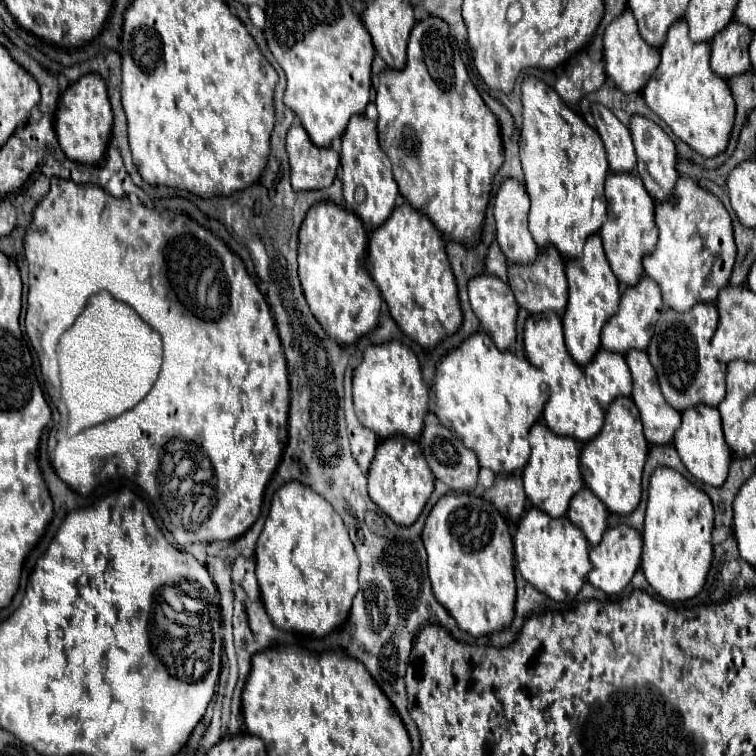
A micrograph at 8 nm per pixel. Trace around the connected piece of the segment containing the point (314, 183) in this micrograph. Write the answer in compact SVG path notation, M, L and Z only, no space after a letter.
M299 122L287 132L287 154L295 192L319 190L333 184L339 168L339 154L333 148L315 146Z

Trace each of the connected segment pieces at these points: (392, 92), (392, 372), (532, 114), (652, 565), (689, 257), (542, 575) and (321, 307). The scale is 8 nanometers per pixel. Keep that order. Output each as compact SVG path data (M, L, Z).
M427 16L413 26L407 44L407 64L403 70L385 68L379 74L375 104L379 110L379 144L391 160L399 192L413 208L429 216L441 234L463 244L477 242L485 220L491 180L501 168L501 136L497 118L473 86L467 66L461 60L457 40L445 20Z
M399 340L369 346L353 372L353 402L357 420L379 438L401 434L417 440L423 430L423 418L429 412L429 388L413 350Z
M535 76L521 84L523 126L519 138L525 188L531 198L529 230L539 248L553 244L563 258L581 258L585 240L599 232L607 218L603 194L609 164L601 136L559 94Z
M657 468L649 484L649 500L643 530L641 568L647 582L665 600L679 602L697 596L711 566L713 546L713 504L711 498L695 488L673 468Z
M679 176L673 194L655 204L657 228L659 228L659 242L651 254L643 256L643 270L649 278L653 278L663 294L663 306L673 310L689 310L695 302L715 302L719 290L729 282L733 264L735 264L735 242L733 242L733 228L731 216L721 204L721 200L711 194L709 190L701 188L693 178Z
M529 508L517 524L513 548L521 576L539 592L557 602L571 602L577 596L589 572L589 542L569 518L551 518L539 508Z
M333 202L315 204L299 230L299 280L311 314L339 344L353 344L379 320L381 292L365 270L367 234L363 222Z

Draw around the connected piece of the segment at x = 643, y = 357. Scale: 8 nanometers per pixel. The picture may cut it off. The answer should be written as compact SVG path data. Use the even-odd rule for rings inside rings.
M629 350L625 354L627 358L627 366L633 374L633 402L635 406L639 408L639 414L641 414L641 422L643 422L643 428L645 428L645 438L649 444L671 444L673 440L673 434L675 430L681 426L681 414L677 410L673 410L663 394L661 394L661 388L659 388L659 382L657 382L657 376L655 376L655 370L649 362L649 356L645 350Z

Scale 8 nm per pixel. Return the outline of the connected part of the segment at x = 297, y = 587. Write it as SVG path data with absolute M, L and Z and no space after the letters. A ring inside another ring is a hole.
M297 480L277 490L255 562L261 602L277 628L325 636L345 622L359 590L359 560L341 516L321 494Z

